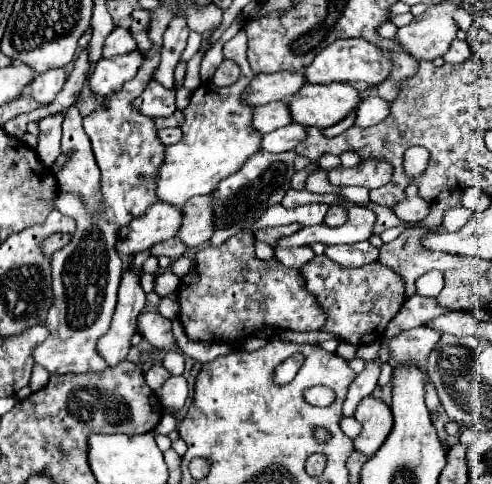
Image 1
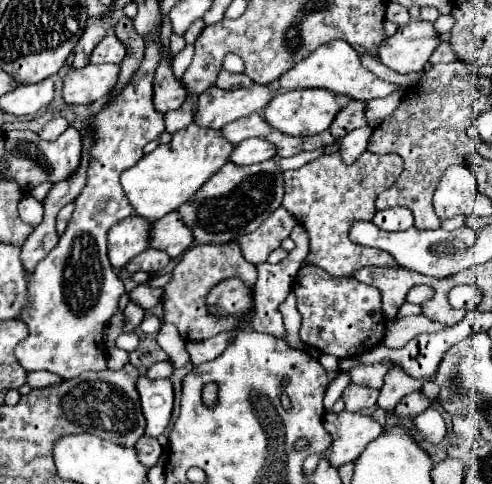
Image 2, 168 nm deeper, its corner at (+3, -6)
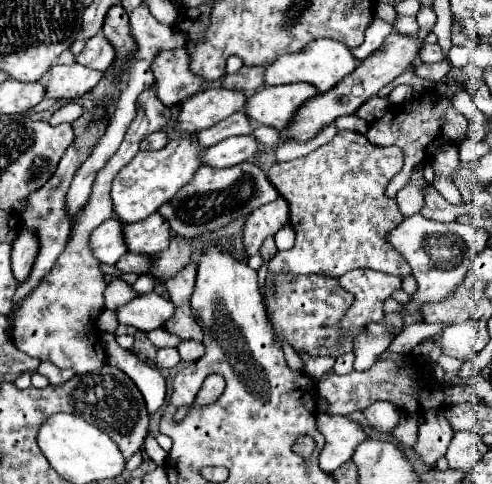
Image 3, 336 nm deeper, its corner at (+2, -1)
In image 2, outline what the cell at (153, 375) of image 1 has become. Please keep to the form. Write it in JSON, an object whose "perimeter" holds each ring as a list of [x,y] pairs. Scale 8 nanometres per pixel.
{"perimeter":[[[162,361],[162,363],[154,363],[154,365],[146,371],[146,377],[152,379],[152,381],[154,381],[154,379],[164,379],[164,377],[170,377],[172,371],[174,371],[172,363],[170,363],[170,361]]]}

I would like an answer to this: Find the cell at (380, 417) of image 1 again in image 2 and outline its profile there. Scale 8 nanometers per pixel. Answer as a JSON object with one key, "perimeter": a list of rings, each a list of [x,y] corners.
{"perimeter":[[[330,413],[324,417],[324,427],[332,433],[334,447],[326,453],[328,461],[334,467],[342,467],[344,463],[352,463],[358,455],[372,443],[384,429],[370,415],[362,413]]]}

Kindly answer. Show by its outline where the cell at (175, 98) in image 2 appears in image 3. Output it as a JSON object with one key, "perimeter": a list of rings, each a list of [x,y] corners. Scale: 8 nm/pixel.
{"perimeter":[[[173,48],[161,52],[151,70],[155,74],[155,86],[157,86],[157,98],[165,106],[181,104],[183,100],[191,98],[195,92],[203,88],[201,76],[195,76],[189,68],[189,52],[187,48]]]}

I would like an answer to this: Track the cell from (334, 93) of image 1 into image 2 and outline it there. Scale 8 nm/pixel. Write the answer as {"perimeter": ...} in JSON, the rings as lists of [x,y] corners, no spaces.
{"perimeter":[[[296,89],[296,91],[278,93],[272,99],[272,103],[268,103],[268,107],[264,109],[264,119],[276,131],[282,131],[286,135],[306,137],[306,135],[318,135],[318,133],[326,131],[332,125],[338,111],[340,111],[340,105],[338,105],[334,93],[330,93],[326,89]]]}

